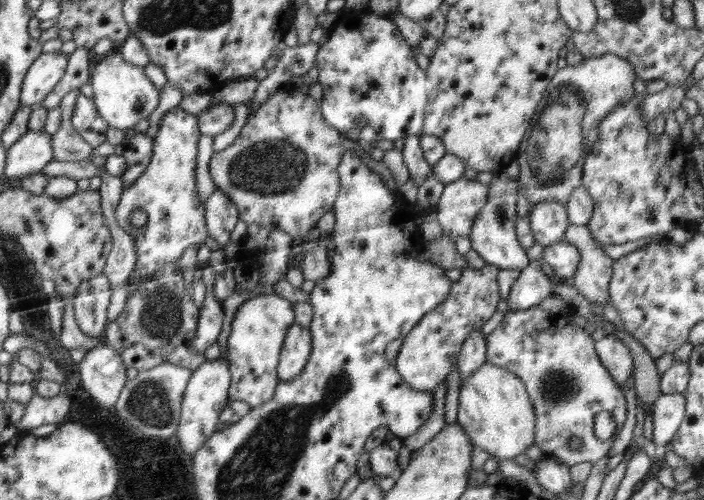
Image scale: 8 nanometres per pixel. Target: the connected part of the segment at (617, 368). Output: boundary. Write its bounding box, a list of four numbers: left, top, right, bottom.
[595,335,633,386]

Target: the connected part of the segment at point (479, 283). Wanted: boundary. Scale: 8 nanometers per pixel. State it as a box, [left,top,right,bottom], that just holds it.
[394,263,501,392]

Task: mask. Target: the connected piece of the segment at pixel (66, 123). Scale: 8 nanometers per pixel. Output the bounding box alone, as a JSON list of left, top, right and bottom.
[51,89,94,161]

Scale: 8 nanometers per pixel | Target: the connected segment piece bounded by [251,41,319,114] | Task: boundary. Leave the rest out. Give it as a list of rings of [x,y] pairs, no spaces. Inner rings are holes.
[[[310,41],[302,46],[286,47],[278,53],[277,66],[268,70],[268,76],[258,83],[255,95],[251,100],[251,114],[255,113],[280,85],[292,76],[305,76],[306,72],[315,64],[319,46]]]

